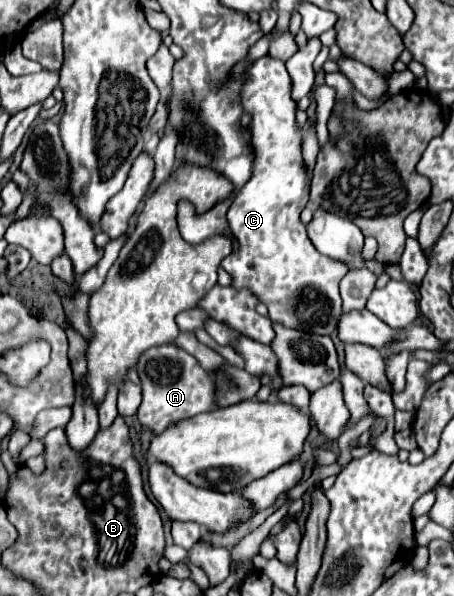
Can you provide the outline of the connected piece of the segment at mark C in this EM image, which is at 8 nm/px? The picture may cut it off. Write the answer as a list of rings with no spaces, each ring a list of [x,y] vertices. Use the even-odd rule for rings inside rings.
[[[271,56],[259,58],[249,68],[249,80],[243,86],[243,108],[253,116],[251,132],[255,146],[255,174],[243,192],[235,198],[231,210],[227,212],[229,226],[239,240],[239,252],[229,254],[221,266],[233,276],[235,288],[249,288],[255,292],[263,304],[269,308],[269,318],[273,322],[281,322],[291,328],[315,332],[315,334],[333,334],[341,314],[341,298],[339,298],[339,282],[343,274],[347,274],[347,266],[339,262],[331,262],[331,258],[319,254],[311,244],[305,226],[299,220],[301,210],[309,202],[309,180],[301,158],[301,134],[295,124],[297,104],[291,100],[291,78],[285,70],[285,62],[275,60]]]

